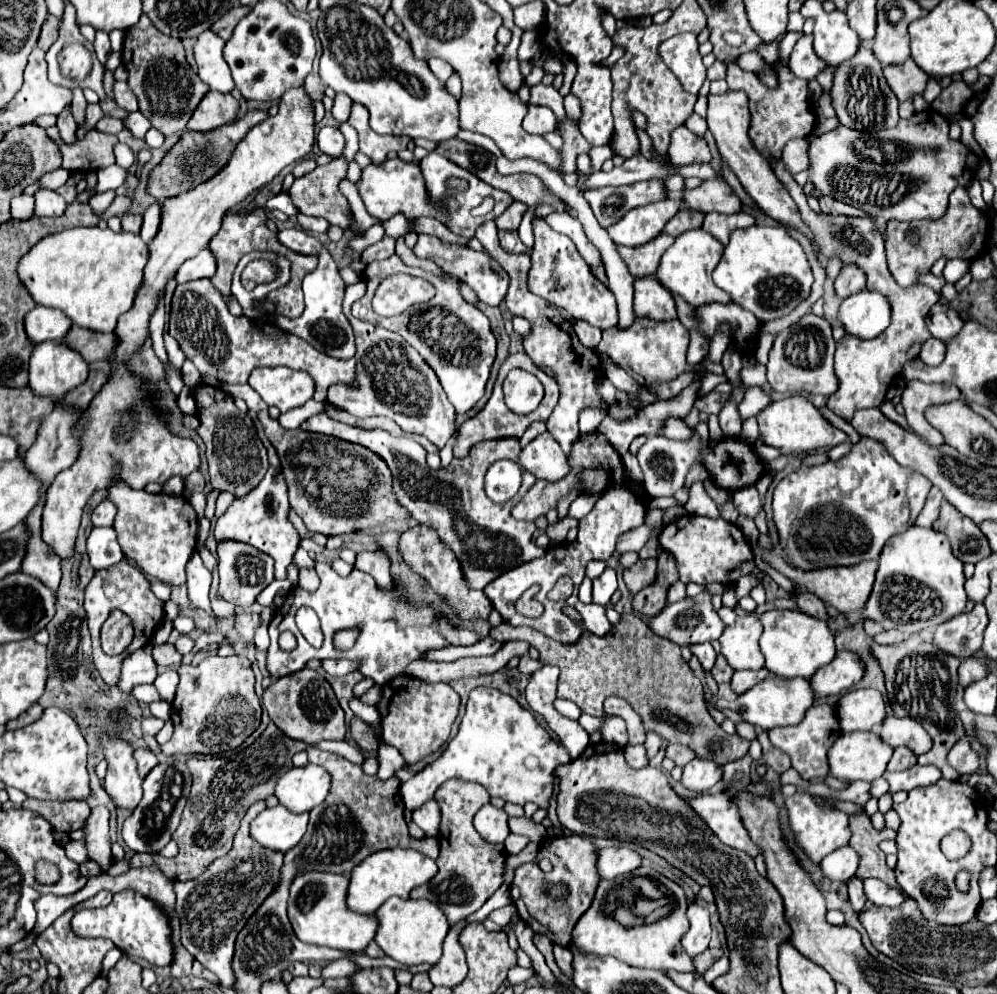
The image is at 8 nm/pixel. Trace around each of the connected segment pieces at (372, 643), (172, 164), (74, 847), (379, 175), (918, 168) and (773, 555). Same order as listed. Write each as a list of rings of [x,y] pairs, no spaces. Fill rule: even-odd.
[[[324,562],[316,564],[316,572],[320,576],[320,586],[314,592],[308,592],[308,590],[296,586],[290,592],[290,606],[282,606],[278,610],[280,620],[272,620],[268,626],[270,646],[266,650],[266,670],[270,672],[272,678],[282,678],[282,676],[294,674],[294,672],[306,668],[308,660],[312,660],[312,658],[320,658],[320,660],[346,658],[360,664],[360,672],[364,676],[370,676],[376,680],[376,684],[384,686],[392,678],[404,674],[406,666],[414,660],[420,660],[428,650],[444,648],[454,642],[456,642],[456,646],[474,646],[476,642],[480,642],[480,634],[476,630],[460,628],[458,624],[454,630],[452,622],[444,614],[440,614],[440,610],[430,608],[426,604],[410,604],[404,588],[398,584],[392,584],[390,590],[382,590],[382,588],[378,588],[376,580],[362,570],[354,568],[354,572],[350,576],[342,578],[332,570],[330,564],[324,564]],[[300,606],[310,606],[322,622],[324,644],[318,650],[312,648],[306,642],[306,638],[302,638],[300,630],[296,628],[294,614]],[[352,627],[360,629],[354,647],[349,650],[336,650],[334,634],[340,630],[350,630]],[[284,630],[290,630],[292,634],[296,634],[298,646],[294,650],[286,652],[286,650],[278,648],[278,636]]]
[[[248,110],[242,118],[236,118],[232,124],[220,126],[216,130],[210,132],[184,132],[180,136],[180,140],[166,152],[166,156],[162,158],[162,162],[158,166],[152,168],[150,176],[148,176],[148,184],[146,184],[146,192],[152,194],[158,202],[164,202],[166,198],[174,198],[182,192],[188,192],[192,188],[196,188],[198,184],[210,180],[212,176],[216,176],[222,166],[228,164],[236,144],[246,136],[246,132],[264,122],[268,118],[268,112],[264,110]]]
[[[80,840],[80,842],[68,842],[66,846],[64,846],[64,850],[66,850],[66,856],[70,858],[70,860],[74,860],[74,862],[78,862],[78,864],[82,864],[82,862],[86,862],[88,860],[88,850],[86,850],[86,844],[84,844],[84,840]]]
[[[392,158],[392,160],[384,160],[382,164],[370,164],[368,168],[362,170],[362,182],[358,182],[358,192],[366,204],[366,210],[372,216],[376,216],[380,222],[390,220],[396,214],[404,214],[408,222],[422,216],[436,218],[442,224],[450,220],[448,210],[438,202],[430,200],[418,162],[404,162],[400,158]]]
[[[936,110],[920,112],[908,120],[900,120],[894,130],[884,130],[882,138],[872,132],[858,132],[846,126],[838,126],[822,136],[808,136],[808,160],[810,182],[822,196],[852,204],[854,208],[860,208],[870,216],[884,218],[886,222],[940,218],[946,212],[948,196],[954,186],[962,184],[964,178],[968,186],[970,178],[974,176],[974,168],[978,168],[978,158],[962,142],[948,136],[948,120]]]
[[[757,546],[753,553],[762,554],[764,559],[773,567],[778,568],[779,572],[786,574],[792,582],[796,584],[802,584],[806,586],[812,594],[816,594],[822,602],[834,606],[838,612],[842,614],[848,614],[848,612],[856,612],[856,610],[862,610],[870,592],[872,592],[872,584],[874,584],[874,574],[876,574],[876,568],[878,568],[878,562],[876,560],[870,560],[870,562],[860,562],[858,566],[844,566],[844,568],[826,568],[826,570],[812,570],[812,572],[802,572],[780,558],[778,552],[782,552],[781,549],[775,548],[772,551],[763,551],[761,553],[760,548]]]

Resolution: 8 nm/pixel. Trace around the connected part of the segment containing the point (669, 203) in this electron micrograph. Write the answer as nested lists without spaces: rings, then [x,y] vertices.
[[[664,198],[654,204],[638,206],[630,210],[620,222],[610,226],[608,234],[612,242],[618,246],[650,242],[664,230],[666,222],[680,210],[680,204],[680,200]]]

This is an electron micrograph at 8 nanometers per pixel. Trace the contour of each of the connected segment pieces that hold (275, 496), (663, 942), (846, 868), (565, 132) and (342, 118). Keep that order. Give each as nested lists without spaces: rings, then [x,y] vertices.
[[[268,468],[266,476],[262,478],[262,482],[252,488],[248,494],[244,494],[242,498],[234,500],[232,506],[218,518],[216,524],[216,540],[220,542],[222,538],[234,538],[234,540],[242,540],[258,550],[262,550],[264,554],[274,558],[274,576],[278,580],[286,578],[286,566],[292,562],[292,556],[298,548],[298,532],[292,526],[292,522],[288,520],[288,512],[290,512],[290,504],[288,504],[288,486],[284,480],[282,470],[278,468]]]
[[[654,874],[652,876],[660,886],[666,886],[666,890],[676,898],[676,904],[672,908],[672,912],[668,916],[664,916],[662,920],[656,920],[654,924],[644,924],[644,926],[636,926],[636,928],[626,928],[622,926],[614,916],[604,914],[602,908],[602,898],[608,894],[608,890],[612,890],[612,882],[602,880],[596,892],[596,898],[592,902],[592,906],[584,912],[584,916],[578,920],[578,924],[572,930],[572,942],[584,950],[584,952],[592,952],[596,956],[614,956],[630,966],[646,966],[646,968],[664,968],[664,970],[678,970],[678,972],[694,972],[694,960],[692,956],[688,956],[680,944],[682,934],[688,932],[688,918],[686,918],[686,908],[688,908],[688,898],[684,894],[684,890],[664,878],[662,874]]]
[[[842,846],[824,858],[820,862],[820,868],[826,878],[846,882],[856,874],[858,864],[860,864],[858,852],[852,846]]]
[[[566,120],[562,126],[558,126],[558,130],[564,138],[564,146],[560,150],[562,170],[564,170],[564,174],[568,174],[568,172],[576,170],[576,156],[586,154],[592,146],[586,142],[586,138],[580,134],[580,130],[570,120]]]
[[[336,94],[334,98],[334,106],[332,106],[332,116],[338,120],[338,122],[346,122],[348,116],[350,116],[350,108],[352,108],[352,98],[346,96],[346,94]]]

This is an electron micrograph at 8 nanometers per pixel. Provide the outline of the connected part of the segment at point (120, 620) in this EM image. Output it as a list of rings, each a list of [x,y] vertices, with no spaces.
[[[116,612],[102,626],[102,650],[108,656],[122,654],[132,642],[132,626],[126,614]]]

